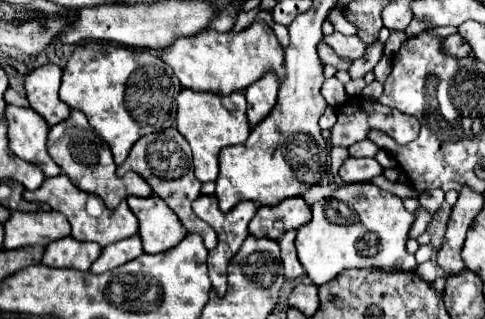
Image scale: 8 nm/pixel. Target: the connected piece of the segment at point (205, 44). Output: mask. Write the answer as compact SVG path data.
M253 22L241 32L203 30L195 36L181 36L163 50L161 60L173 68L183 88L195 92L239 92L267 70L275 70L283 78L283 48L265 22Z

